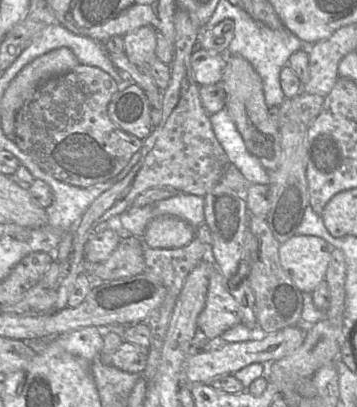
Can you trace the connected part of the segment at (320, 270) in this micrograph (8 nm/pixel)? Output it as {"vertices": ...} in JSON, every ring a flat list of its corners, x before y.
{"vertices":[[295,234,279,247,282,268,302,293,311,293,324,280,333,246,322,238]]}

